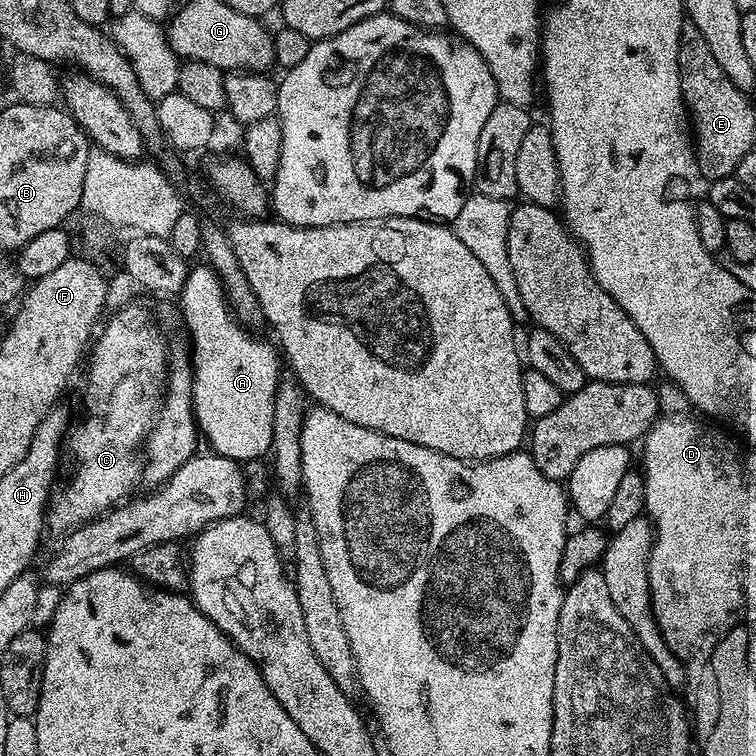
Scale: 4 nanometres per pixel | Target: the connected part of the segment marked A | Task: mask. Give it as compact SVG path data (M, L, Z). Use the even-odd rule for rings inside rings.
M207 263L189 267L186 284L182 286L178 297L180 312L184 315L184 324L192 335L192 412L196 415L196 427L199 435L208 439L208 444L217 456L225 456L237 462L267 457L272 450L274 438L274 398L276 387L282 375L282 360L277 349L272 348L256 334L245 328L232 314L227 300L224 299L224 287L213 268Z

